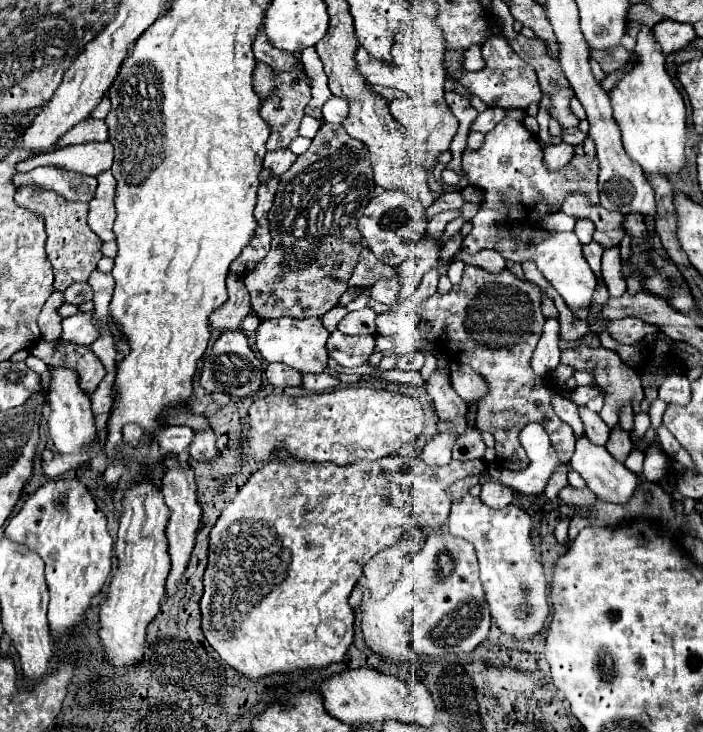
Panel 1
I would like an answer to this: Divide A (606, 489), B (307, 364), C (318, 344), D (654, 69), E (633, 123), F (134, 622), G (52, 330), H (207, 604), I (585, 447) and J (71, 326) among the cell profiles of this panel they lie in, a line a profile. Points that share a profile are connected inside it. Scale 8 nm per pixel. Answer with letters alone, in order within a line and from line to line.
A I
B C
D E
F
G
H
J

